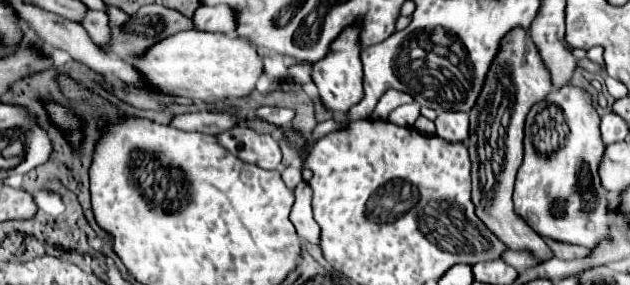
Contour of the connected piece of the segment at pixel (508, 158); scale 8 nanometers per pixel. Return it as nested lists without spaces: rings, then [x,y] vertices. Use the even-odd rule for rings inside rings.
[[[510,32],[510,36],[502,40],[502,48],[486,76],[482,94],[470,112],[468,138],[468,152],[472,160],[472,202],[476,206],[476,216],[490,232],[496,234],[498,240],[504,242],[508,250],[528,250],[540,262],[554,258],[554,252],[514,214],[512,192],[516,172],[522,164],[526,114],[534,104],[544,100],[550,90],[550,76],[546,76],[546,68],[542,68],[536,44],[526,32]]]

